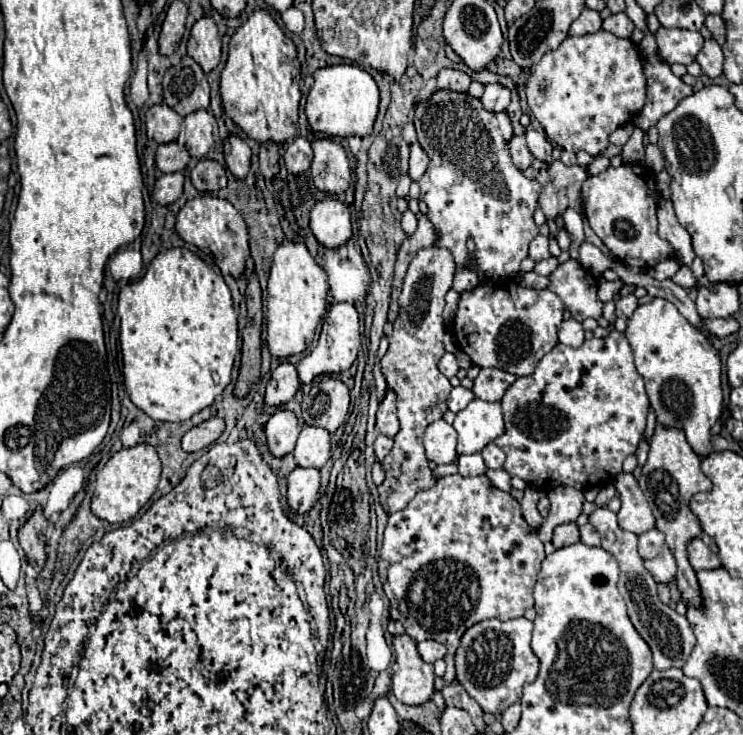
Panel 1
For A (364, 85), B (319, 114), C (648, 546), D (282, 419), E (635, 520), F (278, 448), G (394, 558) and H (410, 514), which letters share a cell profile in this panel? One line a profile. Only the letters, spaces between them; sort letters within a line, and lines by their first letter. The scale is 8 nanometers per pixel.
A B
C
D F
E
G H

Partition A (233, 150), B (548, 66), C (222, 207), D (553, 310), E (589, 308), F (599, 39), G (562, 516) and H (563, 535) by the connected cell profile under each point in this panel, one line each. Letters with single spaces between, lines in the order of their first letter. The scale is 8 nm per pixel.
A
B F
C
D
E
G
H

